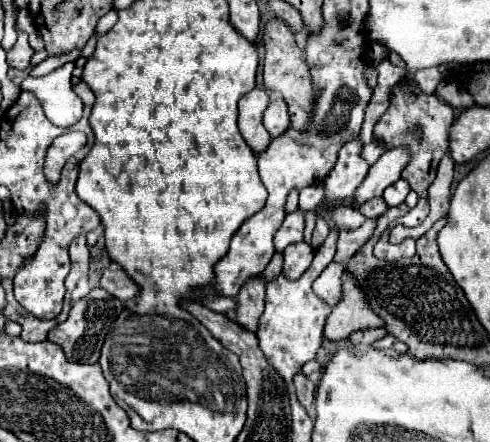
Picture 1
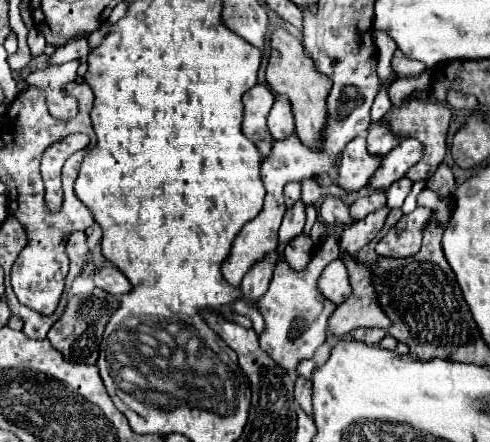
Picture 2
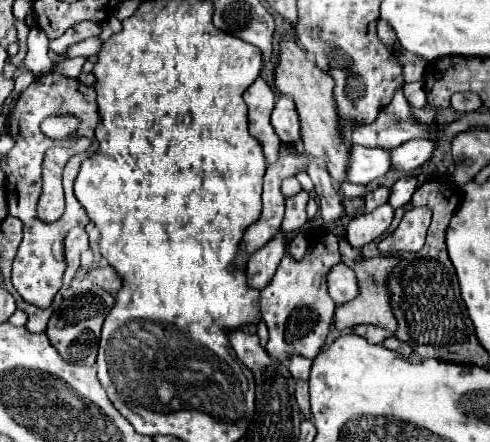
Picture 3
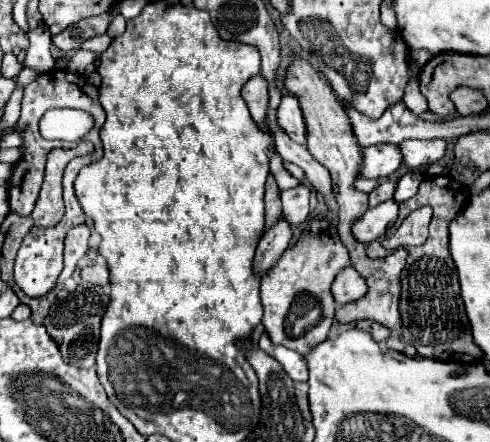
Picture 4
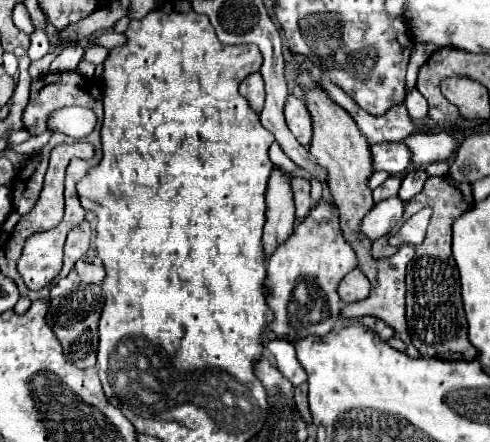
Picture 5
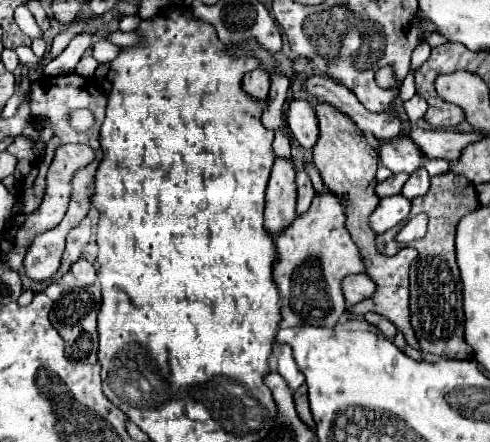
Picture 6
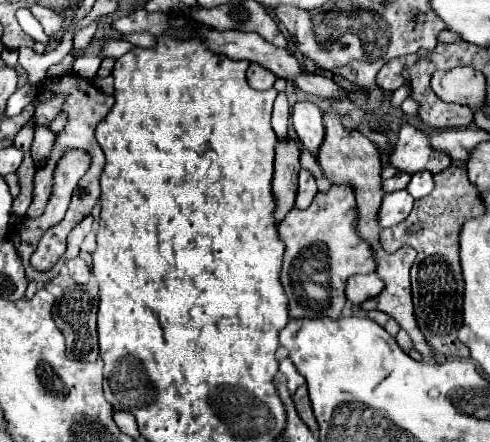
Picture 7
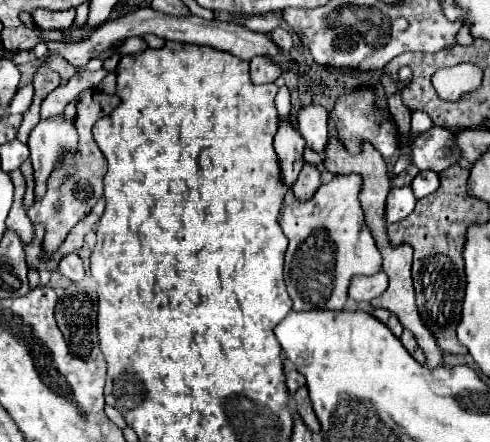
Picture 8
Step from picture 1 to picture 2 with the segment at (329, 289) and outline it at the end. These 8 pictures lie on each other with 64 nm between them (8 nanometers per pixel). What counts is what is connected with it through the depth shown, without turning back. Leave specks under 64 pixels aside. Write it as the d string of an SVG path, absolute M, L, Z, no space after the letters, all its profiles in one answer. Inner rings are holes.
M334 260L332 264L328 264L318 280L318 288L322 292L324 298L332 300L334 304L342 304L348 294L352 292L350 290L350 284L348 284L348 272L346 272L346 266L342 260Z

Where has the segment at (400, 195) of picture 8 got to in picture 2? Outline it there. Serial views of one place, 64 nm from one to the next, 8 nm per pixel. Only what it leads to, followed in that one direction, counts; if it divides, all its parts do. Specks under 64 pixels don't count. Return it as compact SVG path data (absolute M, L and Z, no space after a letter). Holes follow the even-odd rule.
M382 208L378 212L372 212L368 218L360 220L358 224L346 226L340 236L340 254L356 256L362 246L366 246L384 226L384 220L388 216L388 208Z

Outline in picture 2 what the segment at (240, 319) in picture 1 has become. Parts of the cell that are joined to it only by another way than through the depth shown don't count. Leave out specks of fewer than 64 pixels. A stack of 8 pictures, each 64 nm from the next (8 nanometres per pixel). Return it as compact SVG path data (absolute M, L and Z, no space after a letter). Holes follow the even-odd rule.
M272 252L262 262L252 266L252 270L244 276L244 280L240 284L242 300L246 300L250 304L256 304L260 300L260 296L264 296L264 292L268 290L276 260L278 260L278 252Z

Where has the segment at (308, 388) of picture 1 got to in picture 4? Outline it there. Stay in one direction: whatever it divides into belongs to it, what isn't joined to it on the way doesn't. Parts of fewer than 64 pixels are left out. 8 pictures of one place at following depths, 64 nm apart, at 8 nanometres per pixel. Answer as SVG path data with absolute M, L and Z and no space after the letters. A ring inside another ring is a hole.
M296 382L294 384L294 388L296 388L296 402L298 402L298 408L300 408L300 412L302 412L302 416L304 416L304 420L306 422L310 422L312 420L312 416L310 416L310 410L308 410L308 384L306 382Z

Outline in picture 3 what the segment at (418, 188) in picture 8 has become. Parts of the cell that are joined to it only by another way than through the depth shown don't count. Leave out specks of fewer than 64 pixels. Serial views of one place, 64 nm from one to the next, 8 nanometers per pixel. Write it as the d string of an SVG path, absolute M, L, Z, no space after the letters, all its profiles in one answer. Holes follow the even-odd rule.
M402 176L402 178L390 188L390 200L388 200L388 204L392 204L392 208L404 206L406 202L410 202L416 186L418 186L416 176Z

